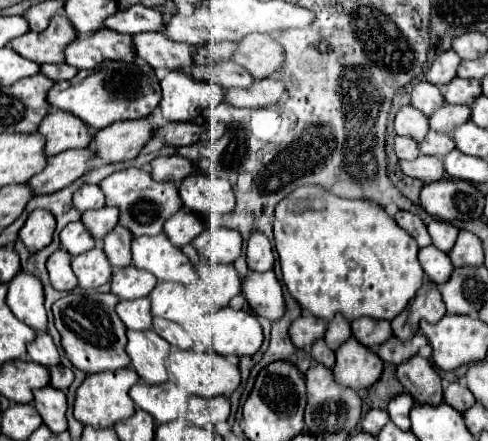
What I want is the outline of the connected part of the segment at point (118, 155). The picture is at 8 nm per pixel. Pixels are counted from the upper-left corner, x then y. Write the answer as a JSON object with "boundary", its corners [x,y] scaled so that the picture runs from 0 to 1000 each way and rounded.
{"boundary":[[[270,270],[258,279],[230,279],[225,288],[197,297],[197,347],[209,365],[258,365],[283,356],[291,333],[311,315],[316,288],[299,270]]]}

